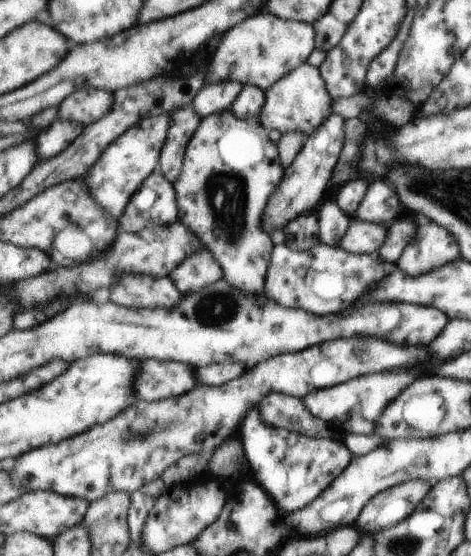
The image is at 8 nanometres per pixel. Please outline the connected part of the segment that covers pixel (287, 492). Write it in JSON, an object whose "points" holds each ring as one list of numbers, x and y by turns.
{"points":[[253,407,249,411,247,417,244,418,242,426,239,427,241,433,243,448,251,468,251,477,259,483,261,487,267,489,273,499,279,503,281,509,293,513,297,509,309,506,309,503,316,501,342,474,345,469,352,463,354,454,344,445,344,440,331,440,328,438,311,438,307,435,301,435,297,431,289,431,285,427,269,427,269,423,265,423,264,416,261,415,261,407]]}

